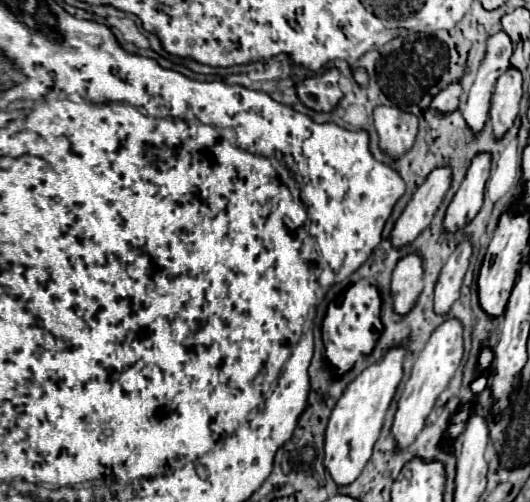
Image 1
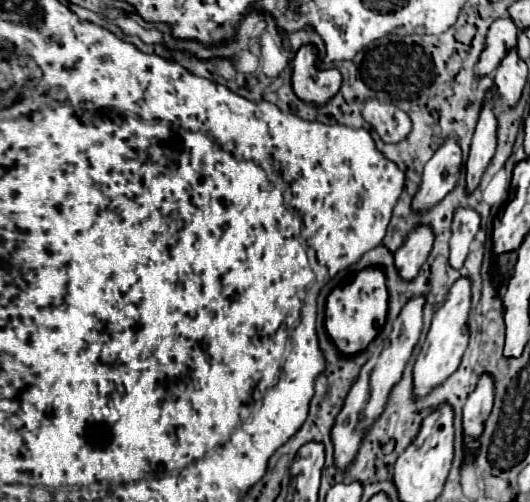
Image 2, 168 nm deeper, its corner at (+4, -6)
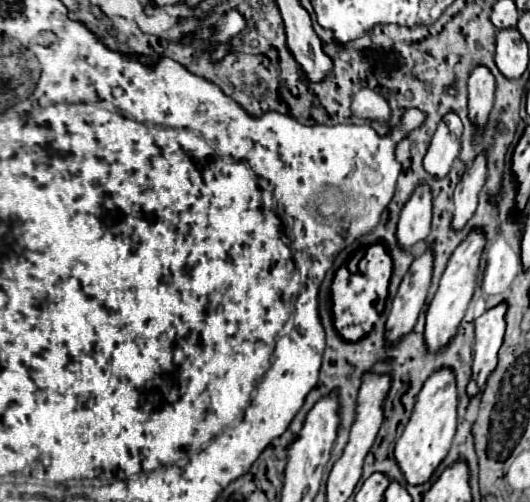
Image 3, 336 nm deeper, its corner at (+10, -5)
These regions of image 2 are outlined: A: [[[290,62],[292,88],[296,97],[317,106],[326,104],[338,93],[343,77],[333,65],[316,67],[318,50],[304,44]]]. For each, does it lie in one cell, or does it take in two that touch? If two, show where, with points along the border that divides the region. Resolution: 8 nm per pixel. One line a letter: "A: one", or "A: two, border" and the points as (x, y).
A: one

